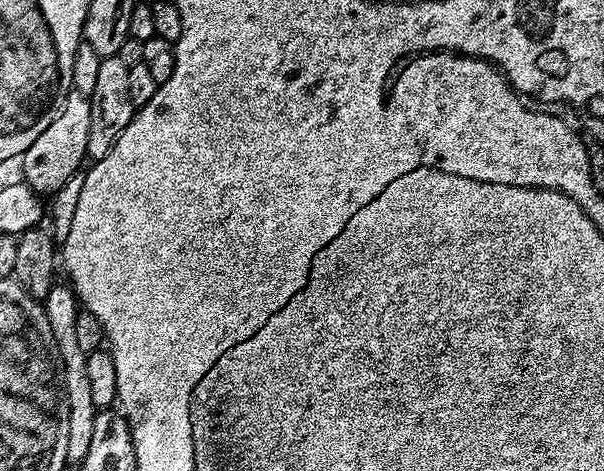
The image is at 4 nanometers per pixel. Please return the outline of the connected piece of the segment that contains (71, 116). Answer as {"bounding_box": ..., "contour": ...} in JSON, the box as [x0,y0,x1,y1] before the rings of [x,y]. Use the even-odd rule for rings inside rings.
{"bounding_box":[20,92,90,195],"contour":[[[71,92],[66,102],[62,104],[62,110],[56,115],[56,119],[52,119],[52,123],[48,127],[48,131],[44,131],[44,135],[40,135],[40,139],[36,139],[36,143],[32,143],[32,147],[28,147],[28,151],[22,154],[20,164],[22,164],[22,173],[25,184],[29,185],[35,193],[39,195],[53,195],[58,189],[64,187],[68,183],[68,179],[73,177],[74,173],[79,172],[83,168],[82,161],[87,160],[86,148],[88,147],[88,123],[90,122],[90,98],[82,96],[78,92]]]}

